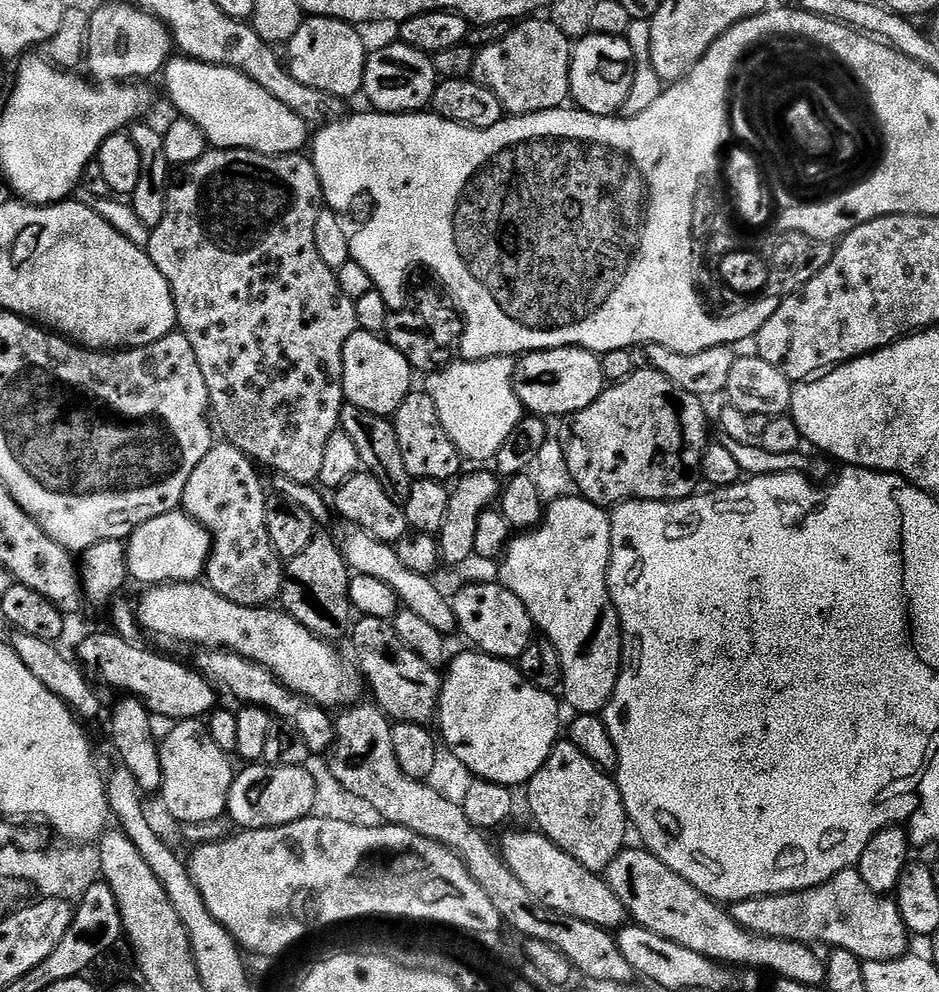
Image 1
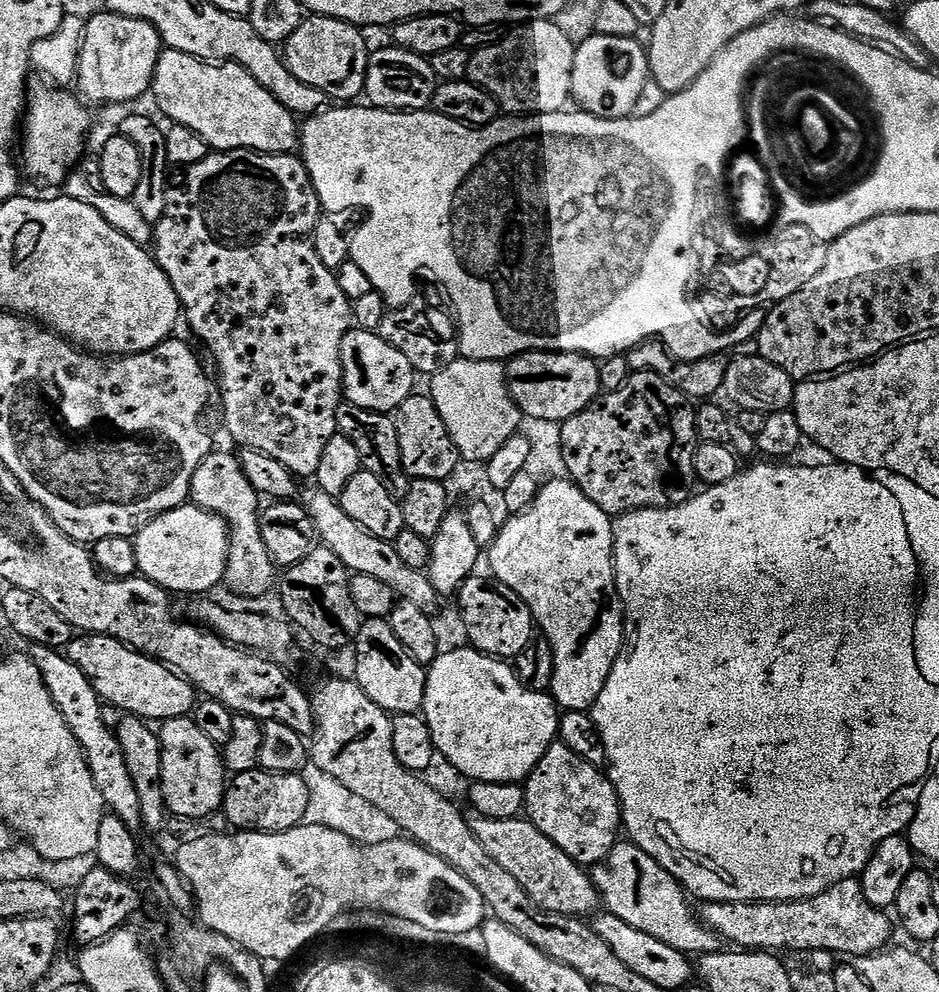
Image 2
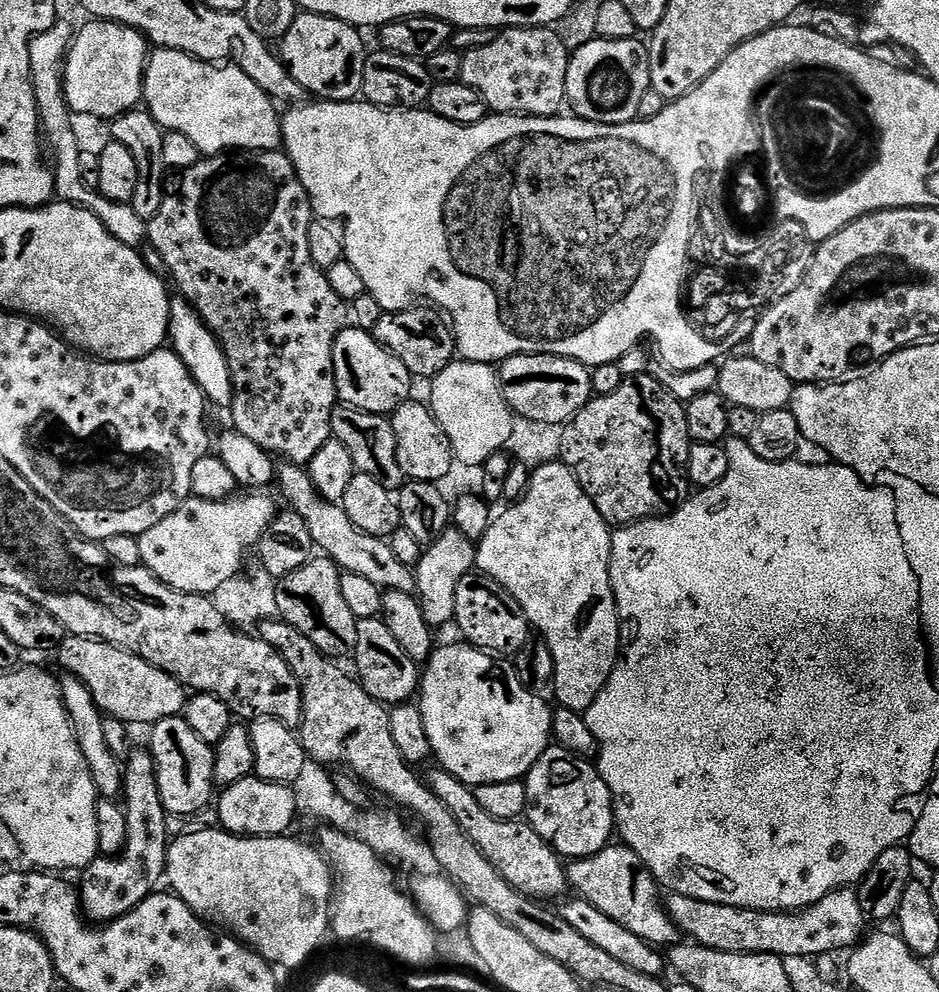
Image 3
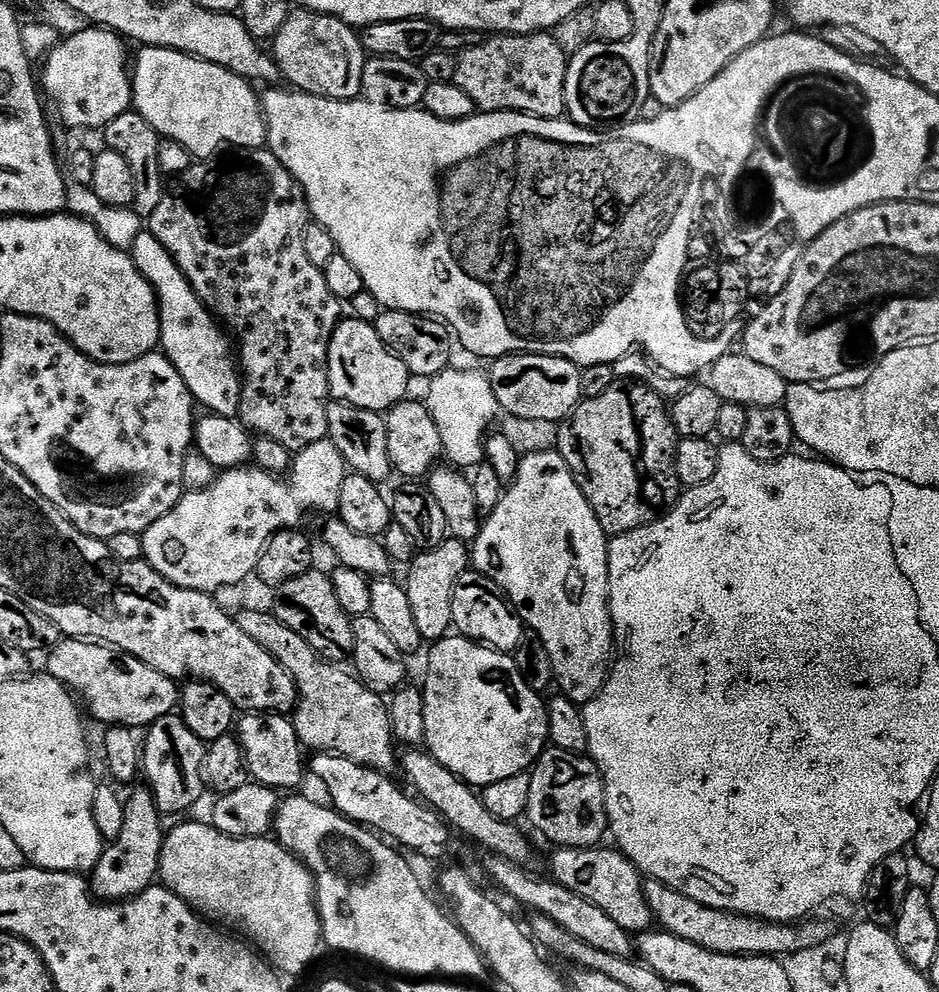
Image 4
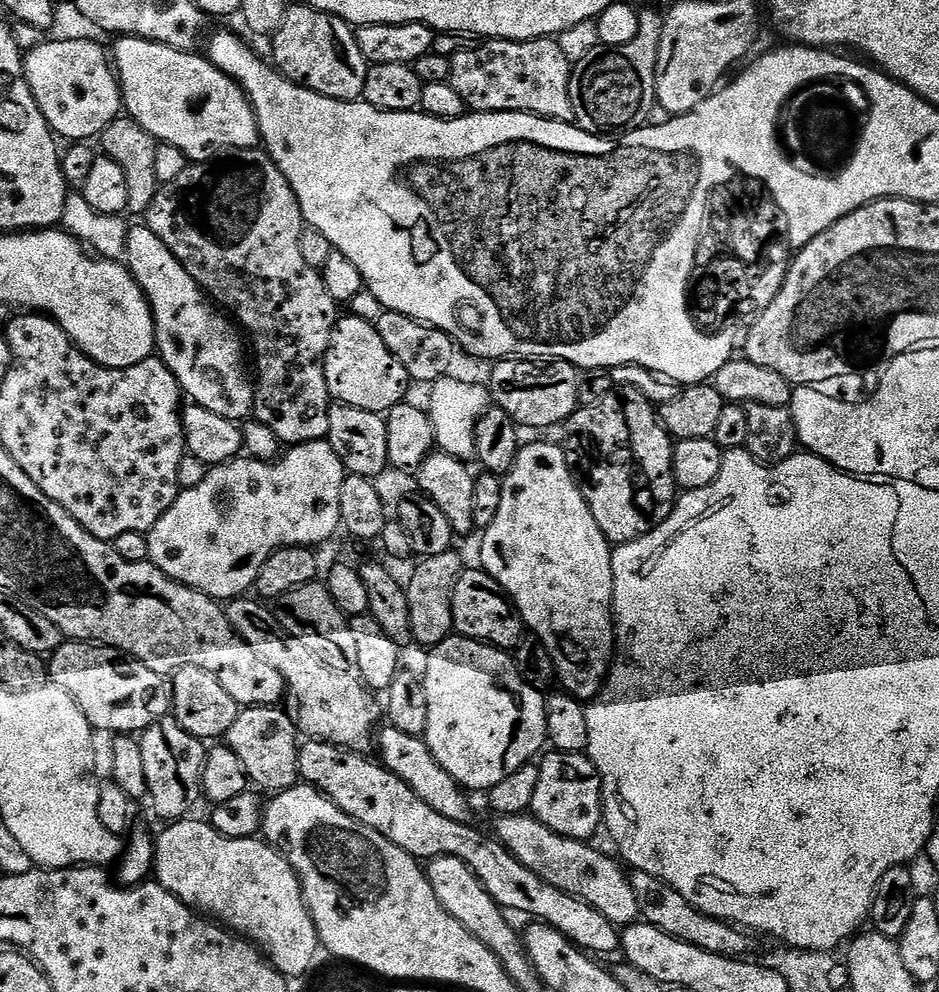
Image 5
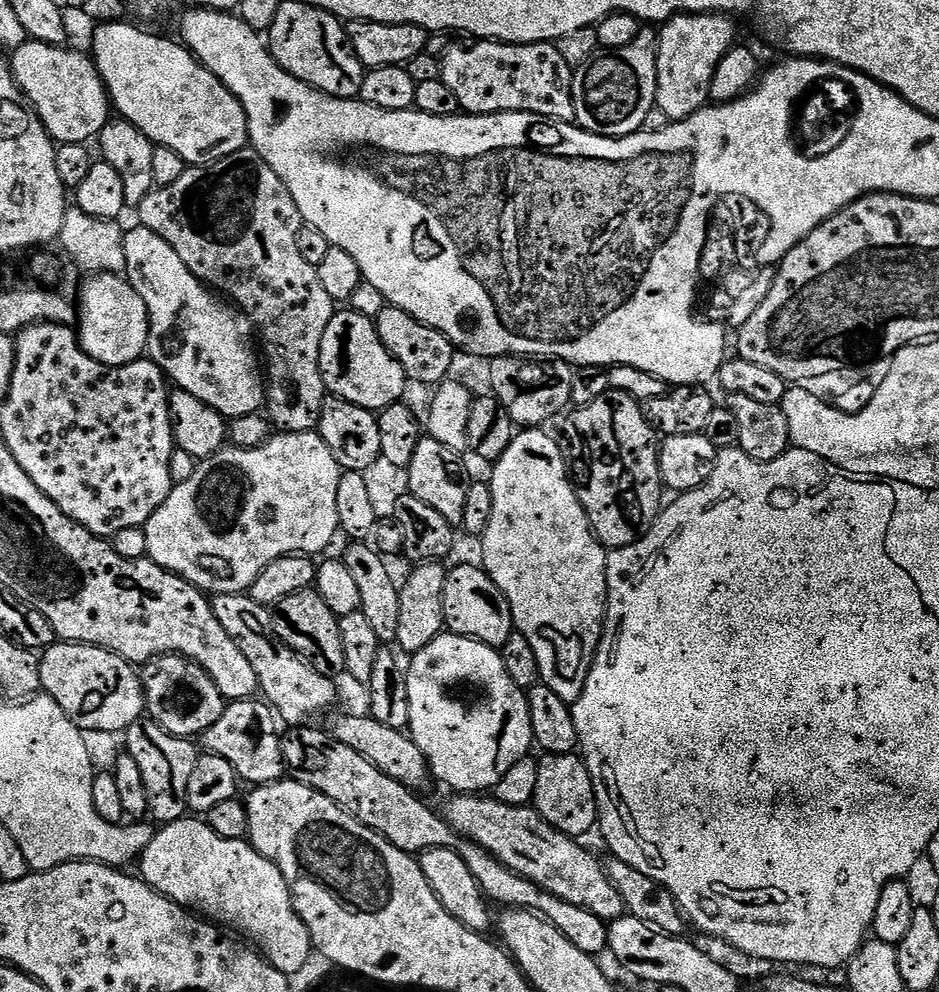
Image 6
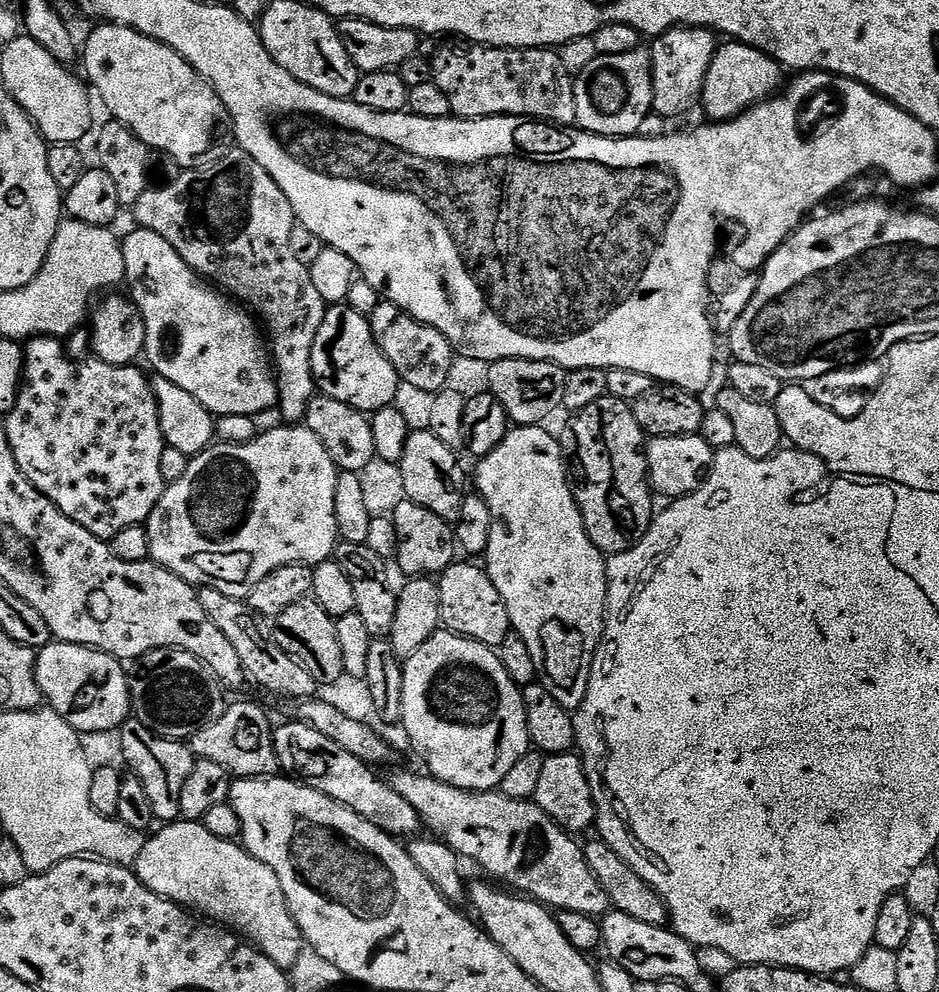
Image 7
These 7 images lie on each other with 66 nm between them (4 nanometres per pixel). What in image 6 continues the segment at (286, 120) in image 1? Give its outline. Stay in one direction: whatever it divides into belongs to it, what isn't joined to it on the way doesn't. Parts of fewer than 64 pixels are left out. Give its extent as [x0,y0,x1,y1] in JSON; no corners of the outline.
[90,22,249,166]

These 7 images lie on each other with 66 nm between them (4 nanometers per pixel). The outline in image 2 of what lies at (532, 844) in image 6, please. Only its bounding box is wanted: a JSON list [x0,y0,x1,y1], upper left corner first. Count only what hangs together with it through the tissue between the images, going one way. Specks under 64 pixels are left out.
[590,842,721,954]

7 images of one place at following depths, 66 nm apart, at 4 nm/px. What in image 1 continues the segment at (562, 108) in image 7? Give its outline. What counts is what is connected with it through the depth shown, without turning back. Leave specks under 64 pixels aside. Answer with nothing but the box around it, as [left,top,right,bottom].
[471,18,573,116]

